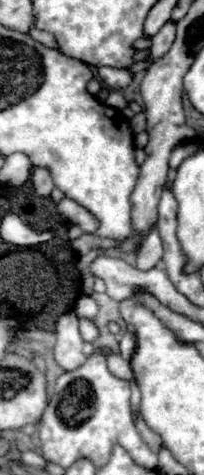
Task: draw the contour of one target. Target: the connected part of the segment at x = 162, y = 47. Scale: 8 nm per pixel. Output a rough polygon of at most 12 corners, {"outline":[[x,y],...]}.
{"outline":[[167,22],[151,38],[151,58],[157,60],[175,40],[175,24]]}

